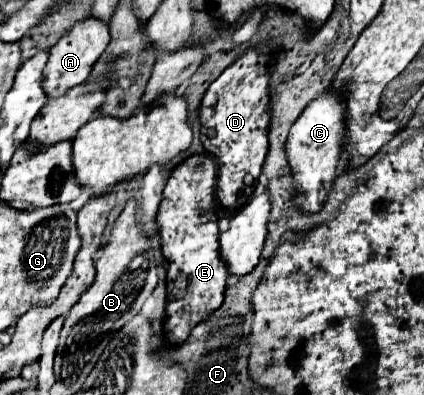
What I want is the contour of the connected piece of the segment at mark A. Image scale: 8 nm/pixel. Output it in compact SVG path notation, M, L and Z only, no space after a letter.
M85 18L81 22L77 22L49 52L49 62L47 62L47 76L43 80L43 88L49 96L59 96L63 94L67 88L81 84L83 80L87 80L87 76L91 74L93 64L99 60L99 56L103 54L103 50L109 44L109 24L99 20L99 18Z

